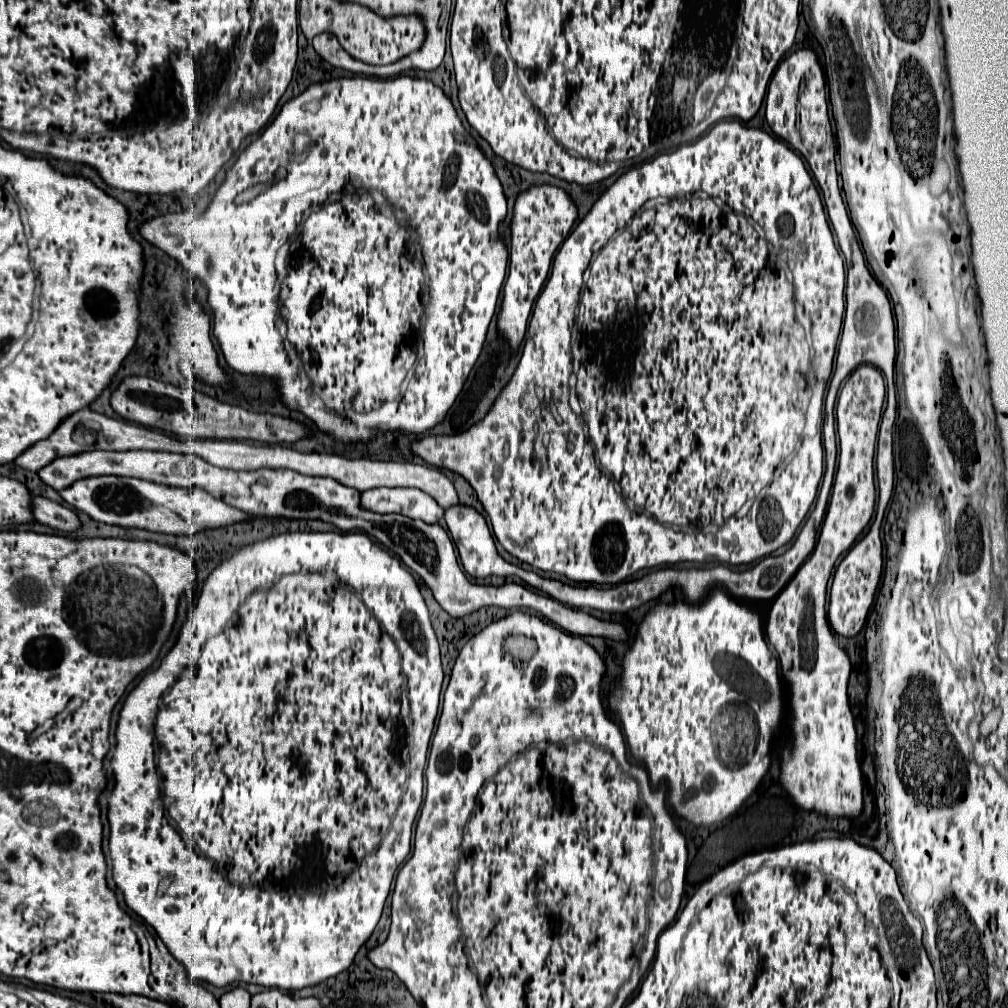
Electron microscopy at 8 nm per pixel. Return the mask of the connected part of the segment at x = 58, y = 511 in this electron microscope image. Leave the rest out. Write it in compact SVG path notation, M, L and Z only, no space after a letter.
M31 496L31 512L37 522L47 524L55 530L73 532L75 528L79 528L79 520L77 520L75 512L57 502L51 502L49 498Z

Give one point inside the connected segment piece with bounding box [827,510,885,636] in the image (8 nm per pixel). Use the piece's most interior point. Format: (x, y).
(854, 583)

